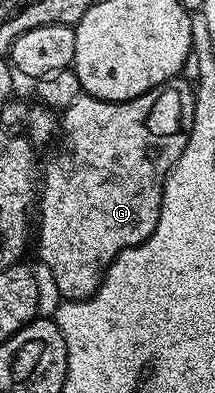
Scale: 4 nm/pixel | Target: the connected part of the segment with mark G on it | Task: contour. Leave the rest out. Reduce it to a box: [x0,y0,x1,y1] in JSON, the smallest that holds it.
[35,79,194,301]

